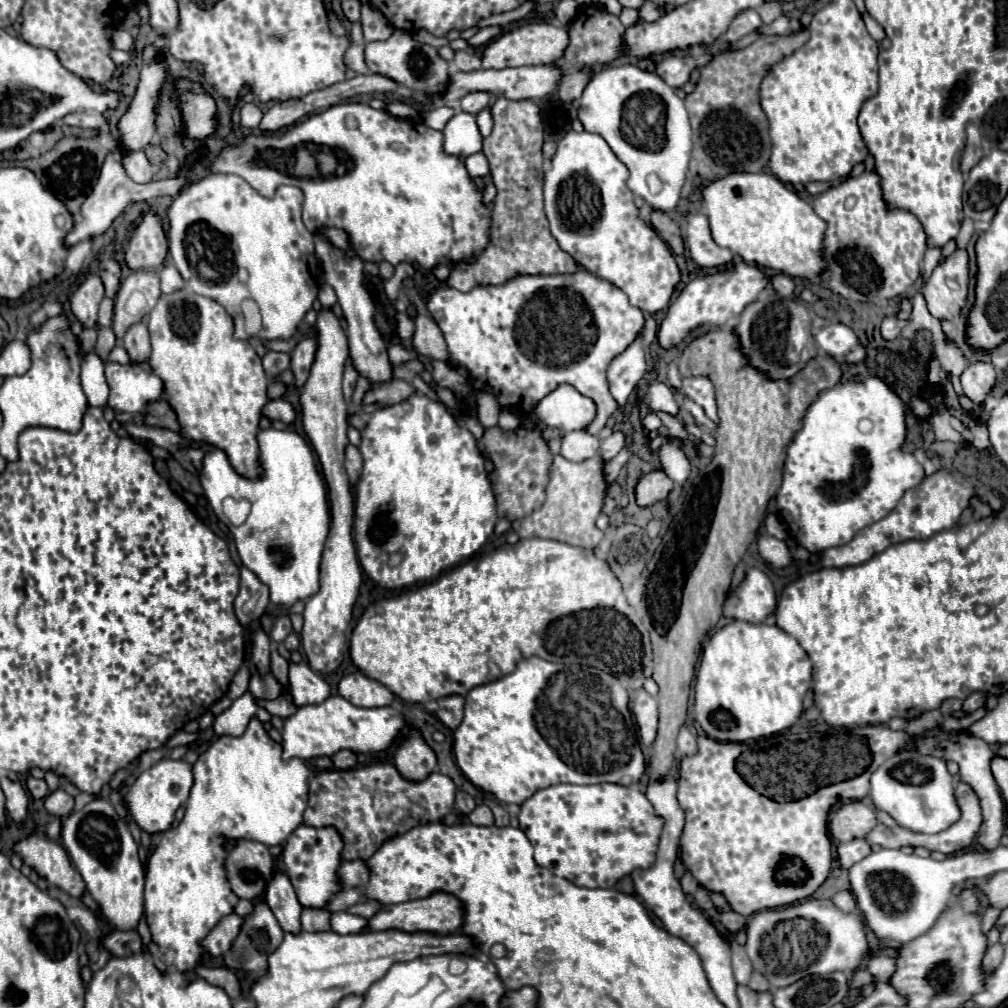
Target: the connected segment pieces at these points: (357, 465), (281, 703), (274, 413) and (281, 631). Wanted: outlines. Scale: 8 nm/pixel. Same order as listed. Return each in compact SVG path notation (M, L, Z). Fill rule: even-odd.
M348 444L346 446L346 460L344 460L344 468L346 468L346 474L350 478L352 484L356 484L356 480L360 478L360 470L362 470L362 454L356 446Z
M284 696L284 698L278 698L278 700L273 701L256 700L256 704L264 706L270 714L280 716L280 718L286 718L286 716L290 716L290 714L294 714L294 712L296 712L296 706L290 702L290 698L288 698L288 696Z
M270 400L264 408L262 408L262 416L270 418L270 420L282 420L286 424L290 424L296 416L294 408L290 406L290 402L286 400Z
M280 614L276 620L274 620L274 626L272 626L272 632L270 632L270 638L280 644L288 634L292 632L292 622L286 614Z

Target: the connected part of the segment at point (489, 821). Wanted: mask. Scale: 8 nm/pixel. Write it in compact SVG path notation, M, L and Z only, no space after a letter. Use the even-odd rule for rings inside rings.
M478 804L476 810L472 810L472 814L468 814L468 820L476 826L492 826L494 824L492 810L486 804Z

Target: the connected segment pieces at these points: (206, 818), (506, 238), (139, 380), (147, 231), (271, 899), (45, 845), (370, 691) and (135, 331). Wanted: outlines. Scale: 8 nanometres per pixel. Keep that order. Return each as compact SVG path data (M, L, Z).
M252 720L248 730L238 736L222 736L218 738L208 752L204 752L194 764L194 786L190 790L190 798L186 802L186 814L176 830L168 830L162 834L160 846L156 846L154 854L146 866L146 918L152 932L152 940L158 944L162 958L168 966L174 966L180 974L192 970L200 956L200 940L214 928L214 924L232 912L232 906L238 902L236 894L232 894L226 872L224 872L224 844L228 838L246 838L254 842L262 842L266 846L280 844L302 824L302 812L308 802L308 768L302 760L290 758L282 760L282 746L276 744L264 730L262 722Z
M500 96L492 106L494 128L484 138L484 156L490 164L490 178L496 186L496 198L492 206L490 240L472 262L460 260L452 266L448 286L468 292L478 284L504 284L518 274L566 274L576 272L574 258L560 250L556 238L548 230L542 198L542 144L544 126L540 108L534 100L508 100Z
M106 362L106 380L110 386L108 406L116 412L144 412L164 392L164 382L138 364Z
M152 208L146 212L142 224L136 228L126 250L126 264L130 270L152 270L162 266L168 252L166 234L160 218L154 216Z
M278 872L272 876L272 880L266 886L264 898L284 932L300 932L302 906L296 898L294 886L286 874Z
M30 836L18 842L14 850L22 856L24 864L32 866L42 878L48 880L48 884L54 884L76 898L82 898L82 894L86 892L80 874L76 872L66 850L58 842Z
M362 672L344 676L338 684L338 692L342 698L346 698L354 706L362 706L362 708L392 706L392 702L394 702L394 694L384 684L366 678Z
M142 322L132 324L128 328L128 332L124 334L122 342L124 342L124 348L128 350L132 362L148 360L148 356L150 356L150 340L148 340L146 324L142 324Z

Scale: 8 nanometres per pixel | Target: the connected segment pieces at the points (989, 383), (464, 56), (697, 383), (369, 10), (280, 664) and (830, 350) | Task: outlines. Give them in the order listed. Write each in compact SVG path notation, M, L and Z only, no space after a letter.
M972 362L960 376L964 394L974 402L984 402L996 380L996 370L992 362Z
M458 50L454 56L454 66L462 72L474 72L480 70L480 58L472 50Z
M692 376L692 378L684 378L682 386L686 388L686 394L704 408L706 416L714 422L718 422L718 412L716 412L716 392L714 386L710 382L710 378L704 376Z
M362 6L362 28L364 28L364 40L376 42L376 40L388 40L394 34L394 26L380 14L380 10L372 6Z
M276 648L270 654L270 670L282 684L286 684L286 680L288 680L288 662L278 654Z
M828 324L820 328L814 340L820 346L820 350L828 356L844 356L858 344L856 334L844 324Z

